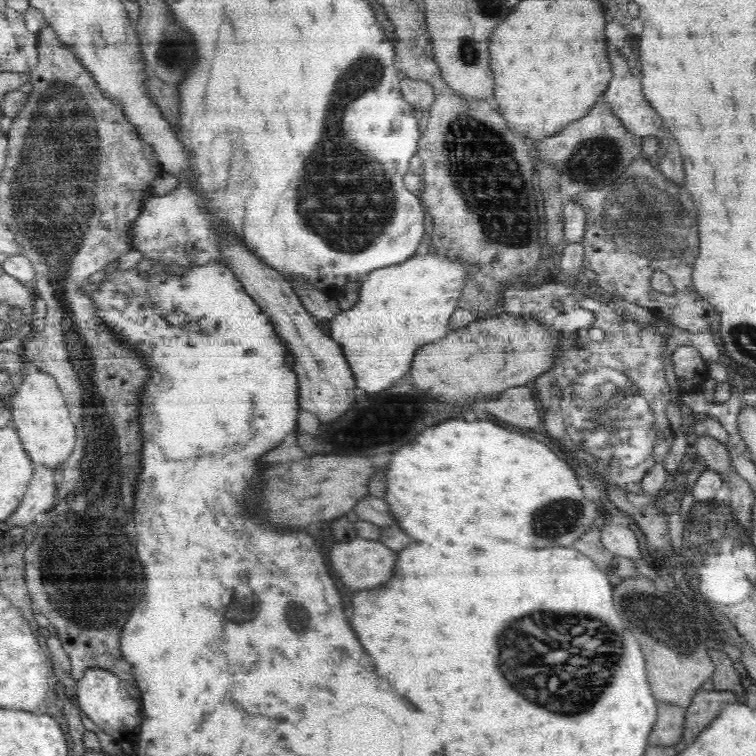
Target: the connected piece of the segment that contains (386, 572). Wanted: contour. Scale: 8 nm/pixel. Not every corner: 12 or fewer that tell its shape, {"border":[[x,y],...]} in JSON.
{"border":[[359,537],[336,544],[328,562],[344,588],[378,586],[396,552]]}

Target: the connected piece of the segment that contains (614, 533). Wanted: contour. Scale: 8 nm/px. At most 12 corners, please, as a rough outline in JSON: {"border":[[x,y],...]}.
{"border":[[608,520],[599,531],[612,556],[642,558],[638,538],[628,526]]}

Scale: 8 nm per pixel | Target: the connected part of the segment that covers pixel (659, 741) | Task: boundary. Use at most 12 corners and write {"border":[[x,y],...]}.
{"border":[[659,703],[652,746],[676,745],[685,732],[685,707]]}

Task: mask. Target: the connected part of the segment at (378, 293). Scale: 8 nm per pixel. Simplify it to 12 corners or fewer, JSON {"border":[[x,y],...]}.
{"border":[[415,254],[367,273],[329,323],[380,392],[452,331],[468,265]]}

